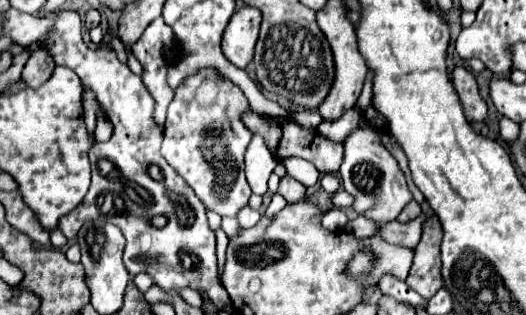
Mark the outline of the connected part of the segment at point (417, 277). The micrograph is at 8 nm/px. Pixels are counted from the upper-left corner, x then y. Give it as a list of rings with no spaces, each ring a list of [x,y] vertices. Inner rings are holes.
[[[436,215],[428,217],[422,229],[420,243],[414,249],[414,263],[408,273],[408,285],[418,291],[424,299],[430,299],[444,283],[440,277],[440,241],[442,227]]]

